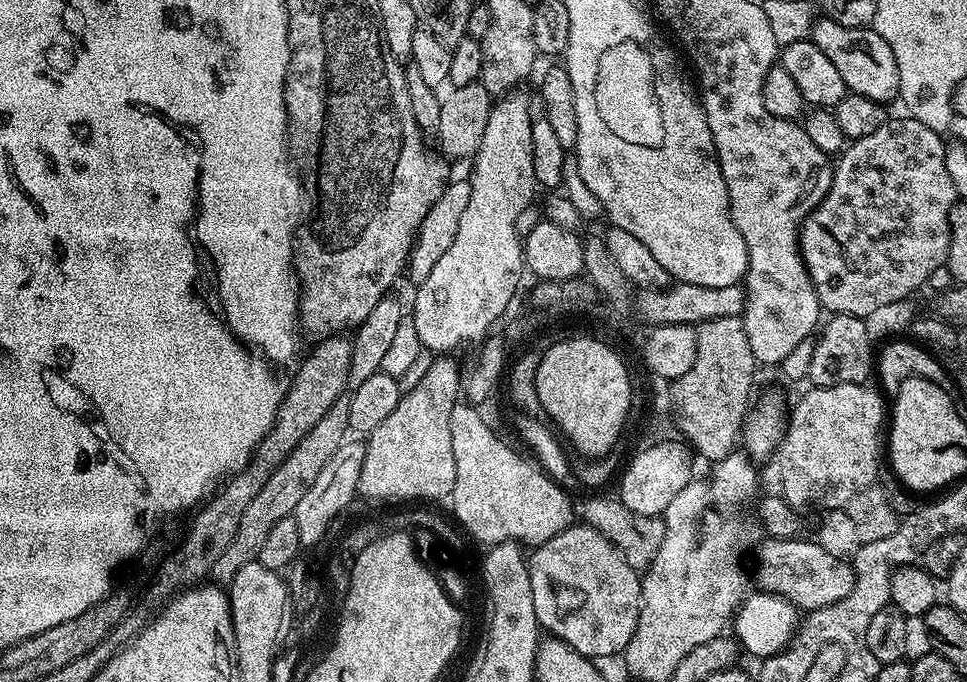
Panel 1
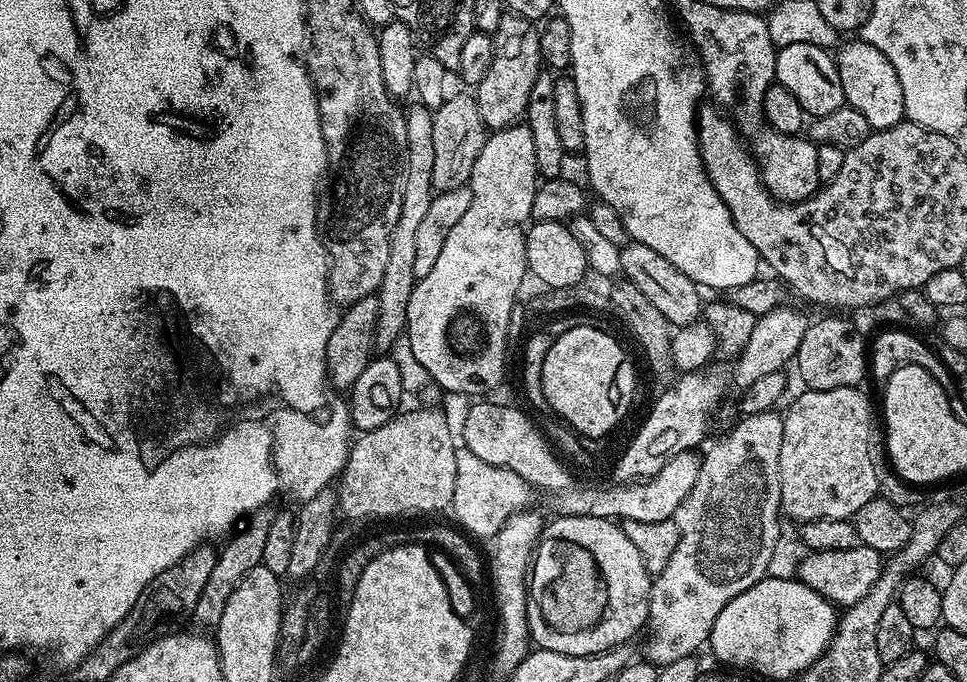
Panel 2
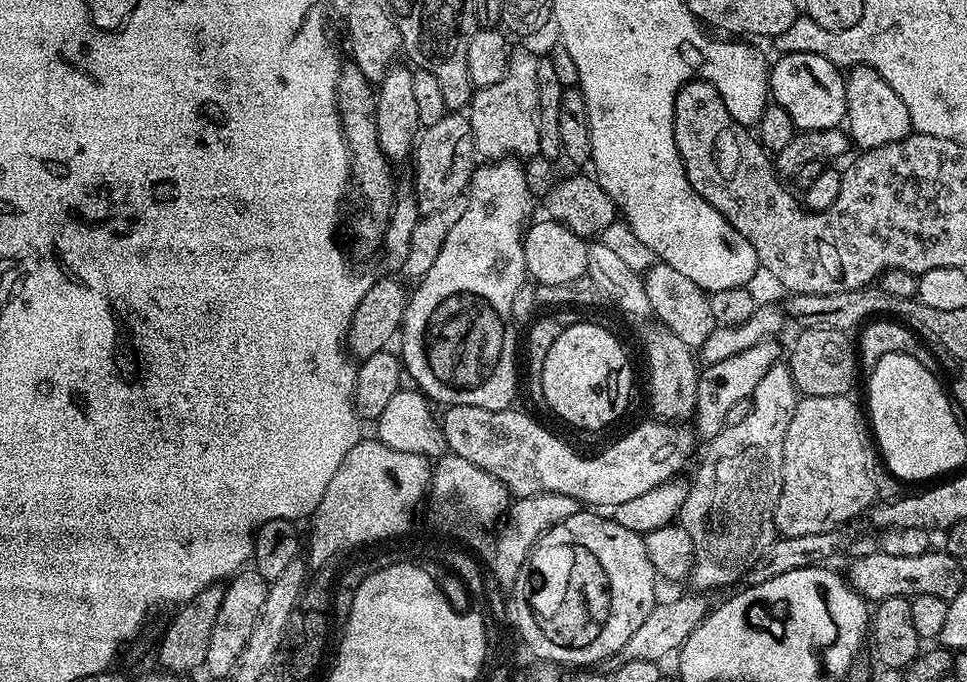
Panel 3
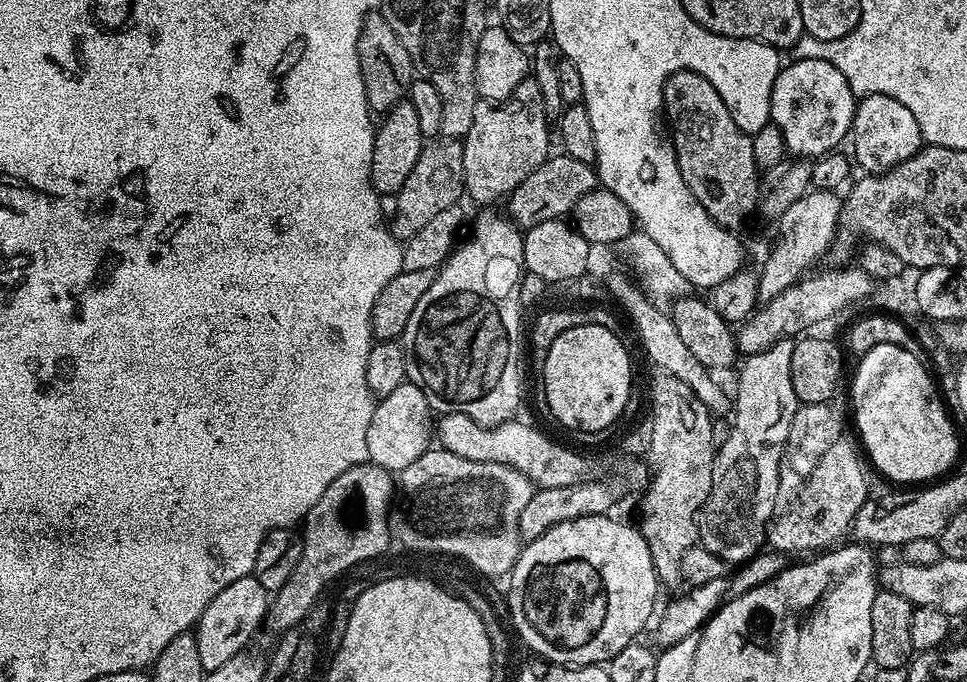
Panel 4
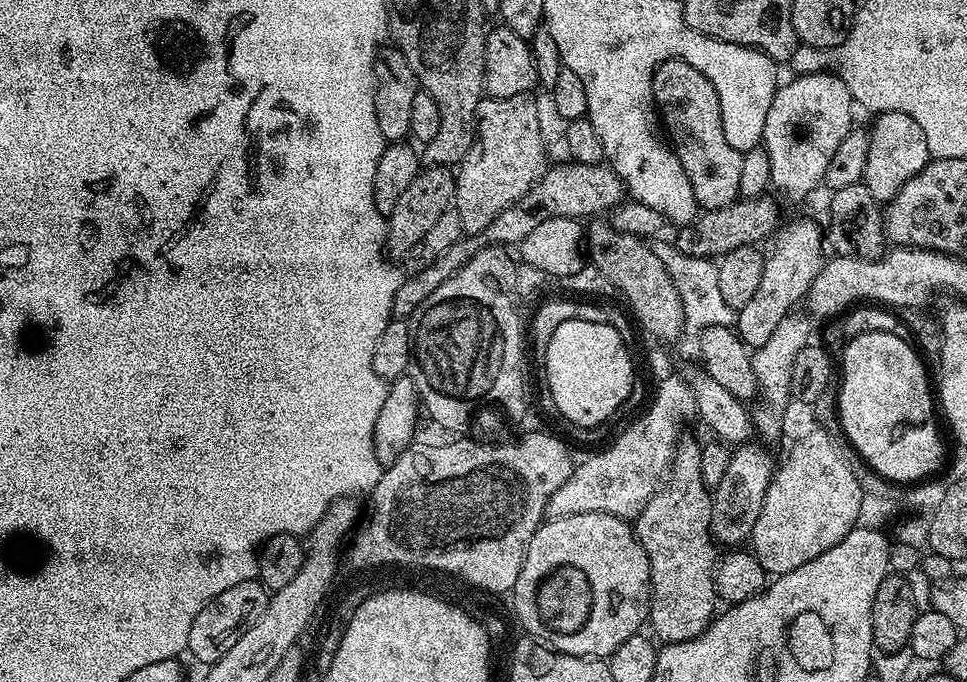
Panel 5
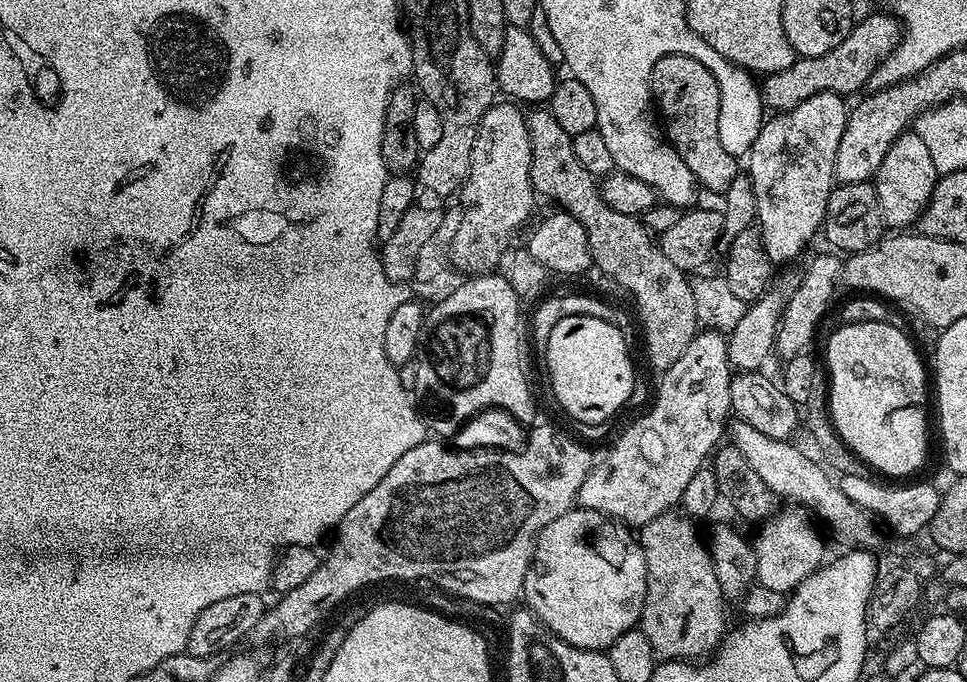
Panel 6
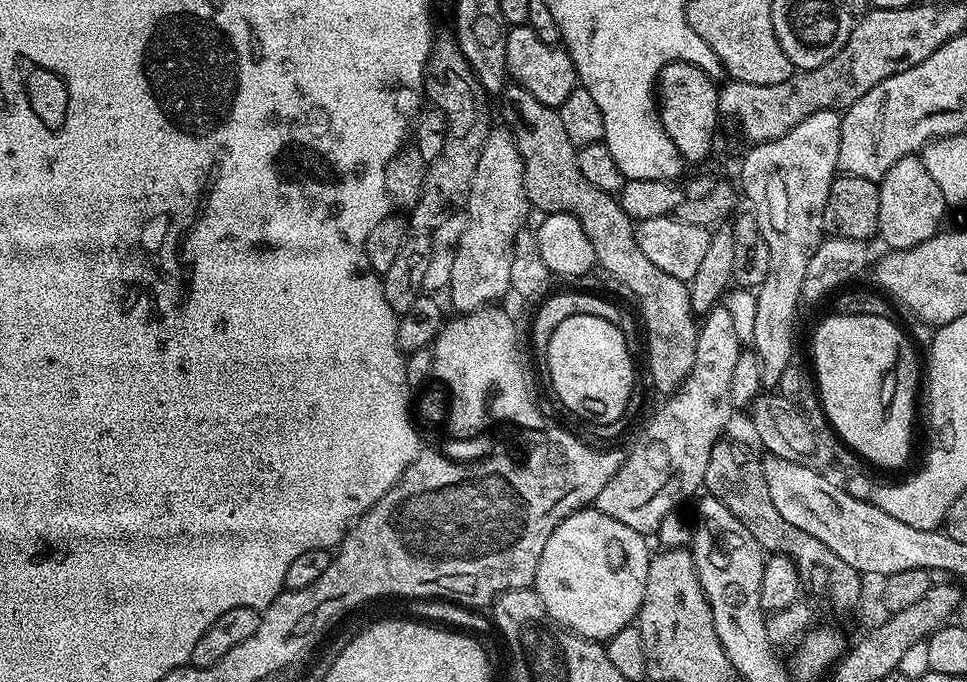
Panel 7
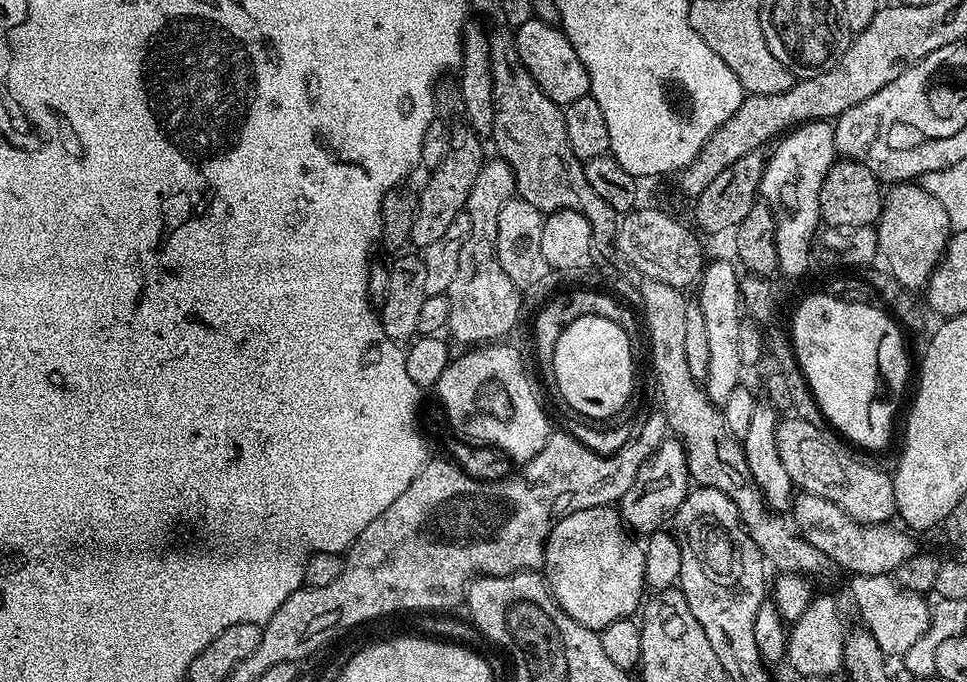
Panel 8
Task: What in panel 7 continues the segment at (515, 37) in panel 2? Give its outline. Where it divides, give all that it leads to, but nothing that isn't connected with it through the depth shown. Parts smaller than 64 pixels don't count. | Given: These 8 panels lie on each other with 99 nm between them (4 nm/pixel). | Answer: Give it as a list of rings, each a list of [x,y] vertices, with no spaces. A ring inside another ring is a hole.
[[[493,127],[489,131],[486,142],[482,146],[482,154],[478,158],[478,170],[474,170],[474,182],[468,191],[466,211],[468,221],[466,230],[456,247],[454,267],[450,273],[450,282],[446,289],[446,296],[452,299],[457,313],[473,312],[479,308],[486,308],[500,302],[504,295],[509,295],[512,283],[510,282],[510,266],[512,253],[516,244],[516,236],[525,227],[524,219],[530,213],[528,195],[524,192],[524,163],[522,154],[514,142],[512,133],[507,127]]]

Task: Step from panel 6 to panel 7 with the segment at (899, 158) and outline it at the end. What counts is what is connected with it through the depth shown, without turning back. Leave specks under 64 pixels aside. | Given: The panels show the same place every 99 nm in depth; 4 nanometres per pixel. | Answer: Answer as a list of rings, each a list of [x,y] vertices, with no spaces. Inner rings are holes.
[[[913,154],[894,162],[884,179],[879,181],[880,201],[878,202],[878,226],[876,227],[879,239],[884,239],[884,248],[913,248],[926,238],[935,236],[941,231],[944,220],[944,195],[942,190],[930,178],[926,166],[920,161],[919,155]]]

